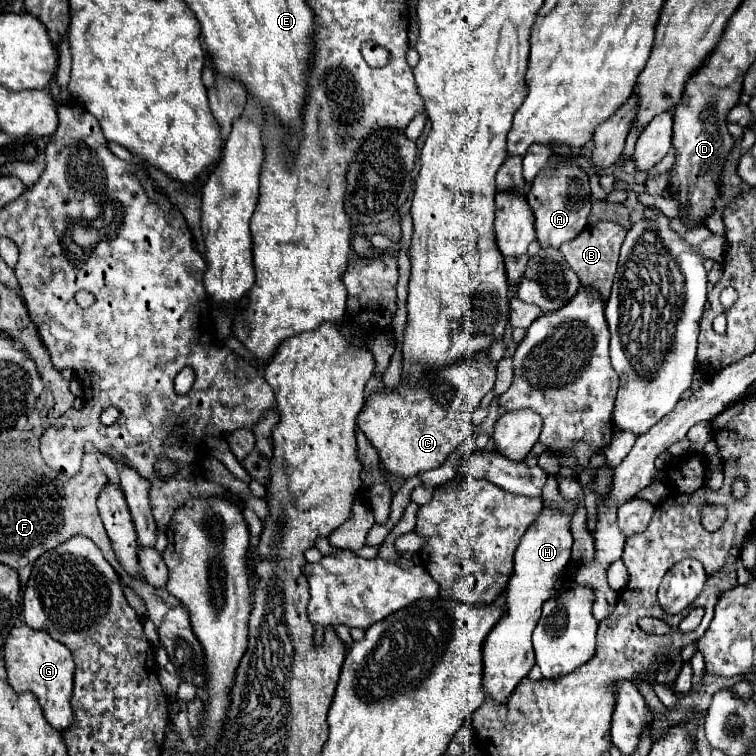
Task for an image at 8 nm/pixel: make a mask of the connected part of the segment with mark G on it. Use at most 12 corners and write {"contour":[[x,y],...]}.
{"contour":[[11,630],[5,666],[59,732],[73,726],[73,656],[47,632]]}

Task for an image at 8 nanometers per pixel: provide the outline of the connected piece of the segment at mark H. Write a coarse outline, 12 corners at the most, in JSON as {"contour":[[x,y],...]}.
{"contour":[[543,502],[515,552],[507,614],[483,644],[495,704],[535,664],[531,634],[563,586],[569,514]]}

